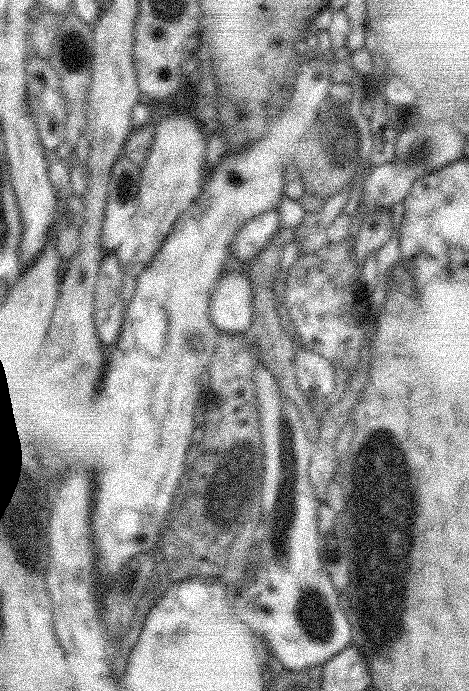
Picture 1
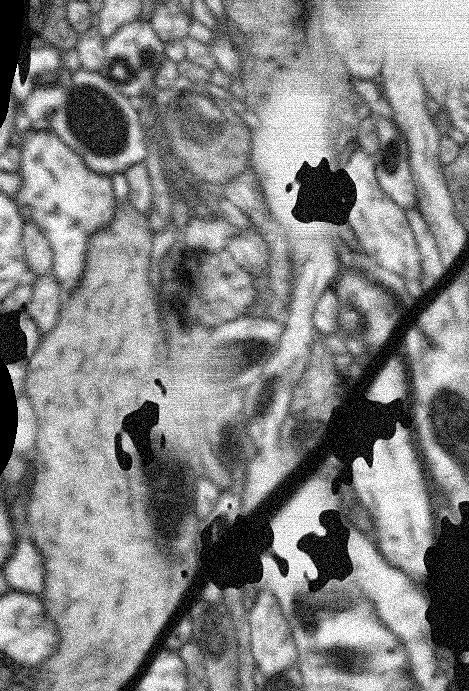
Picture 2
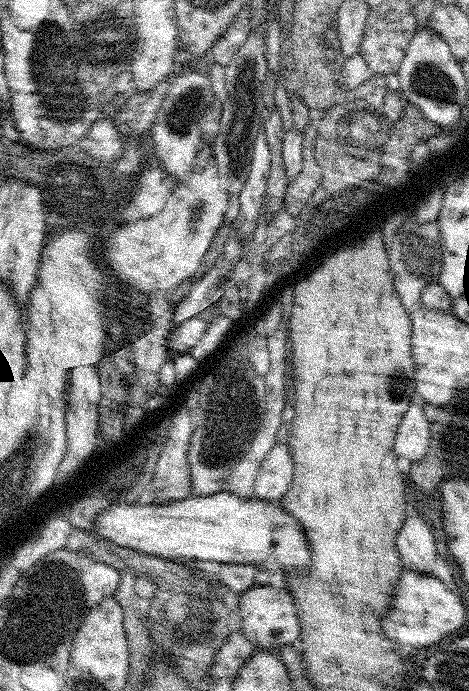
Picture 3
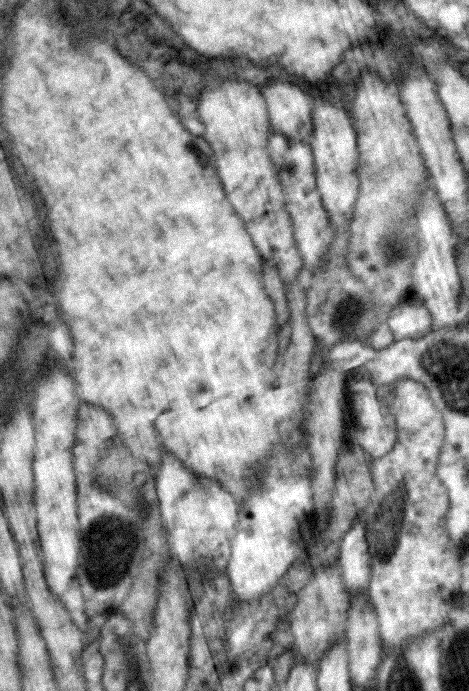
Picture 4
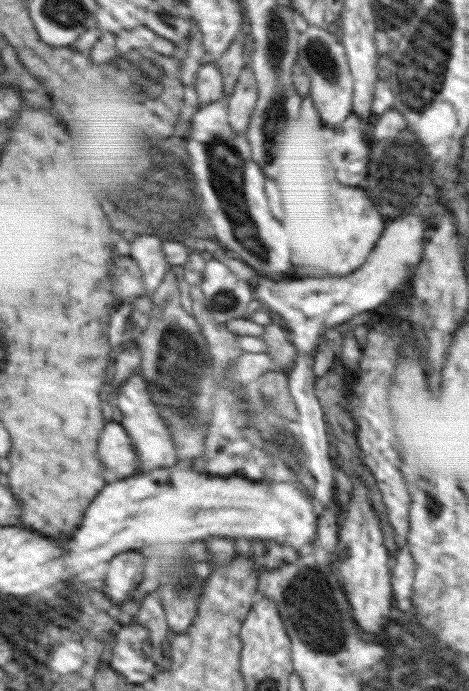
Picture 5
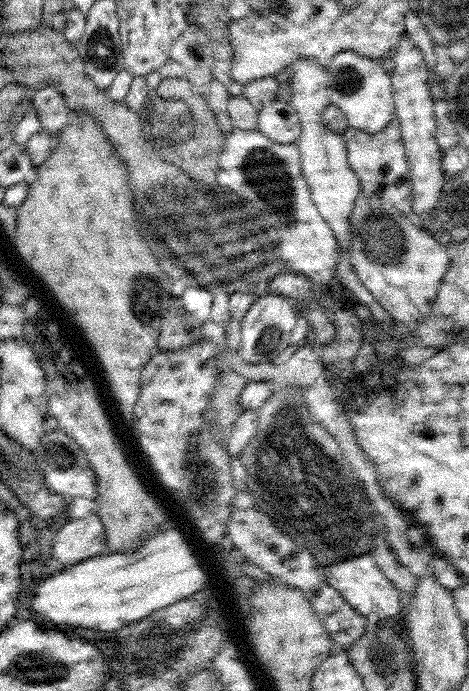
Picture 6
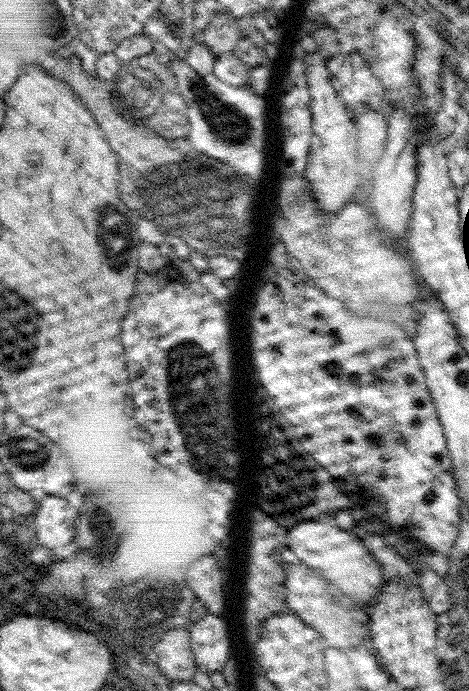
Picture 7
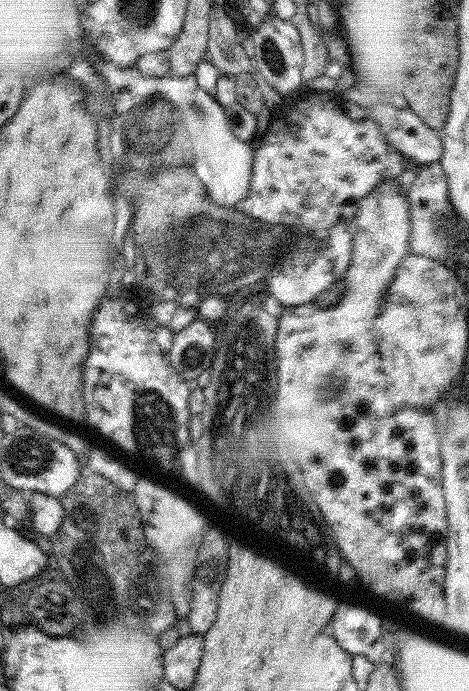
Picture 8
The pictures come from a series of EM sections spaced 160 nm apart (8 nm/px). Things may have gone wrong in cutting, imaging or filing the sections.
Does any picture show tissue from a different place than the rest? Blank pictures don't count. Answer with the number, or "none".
4

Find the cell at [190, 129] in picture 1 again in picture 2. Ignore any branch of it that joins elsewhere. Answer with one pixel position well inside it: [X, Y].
[383, 231]

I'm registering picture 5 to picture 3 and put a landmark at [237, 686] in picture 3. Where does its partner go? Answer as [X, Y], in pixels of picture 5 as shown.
[153, 658]

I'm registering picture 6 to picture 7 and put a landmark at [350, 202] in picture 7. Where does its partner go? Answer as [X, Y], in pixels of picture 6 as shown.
[439, 258]

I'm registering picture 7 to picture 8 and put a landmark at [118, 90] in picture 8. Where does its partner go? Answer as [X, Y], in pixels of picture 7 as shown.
[104, 64]

